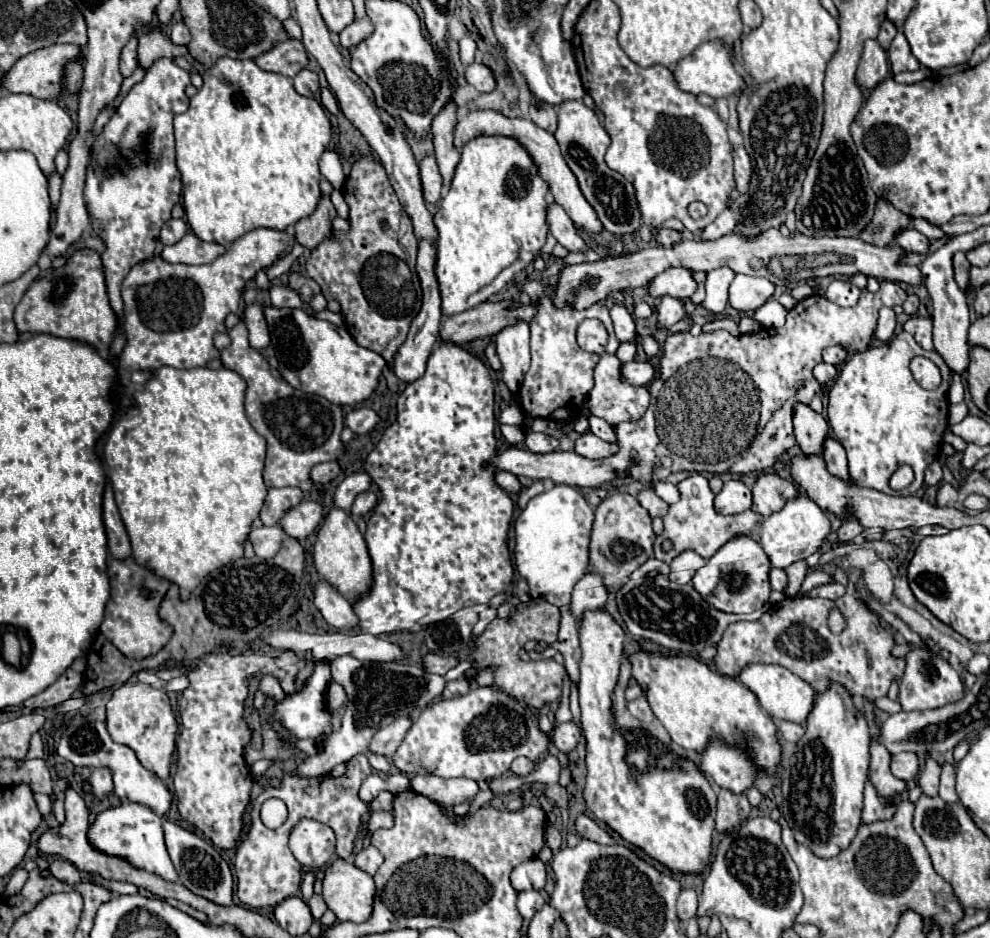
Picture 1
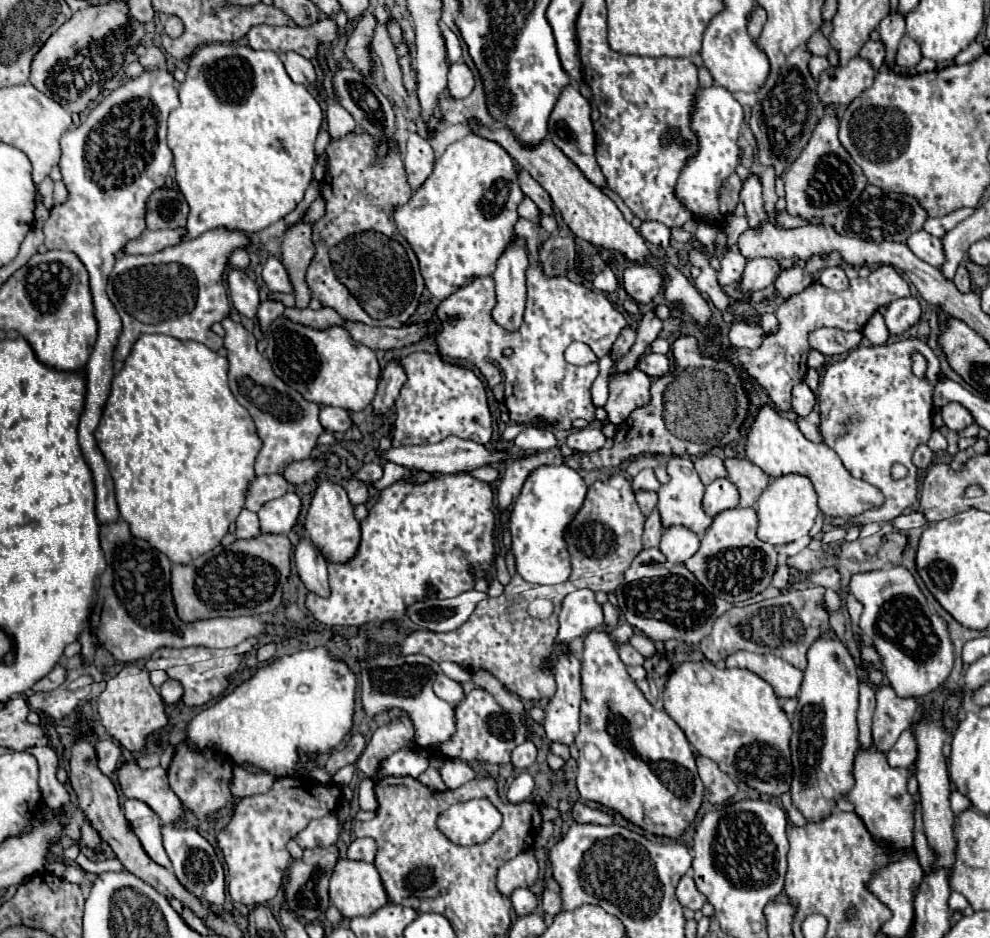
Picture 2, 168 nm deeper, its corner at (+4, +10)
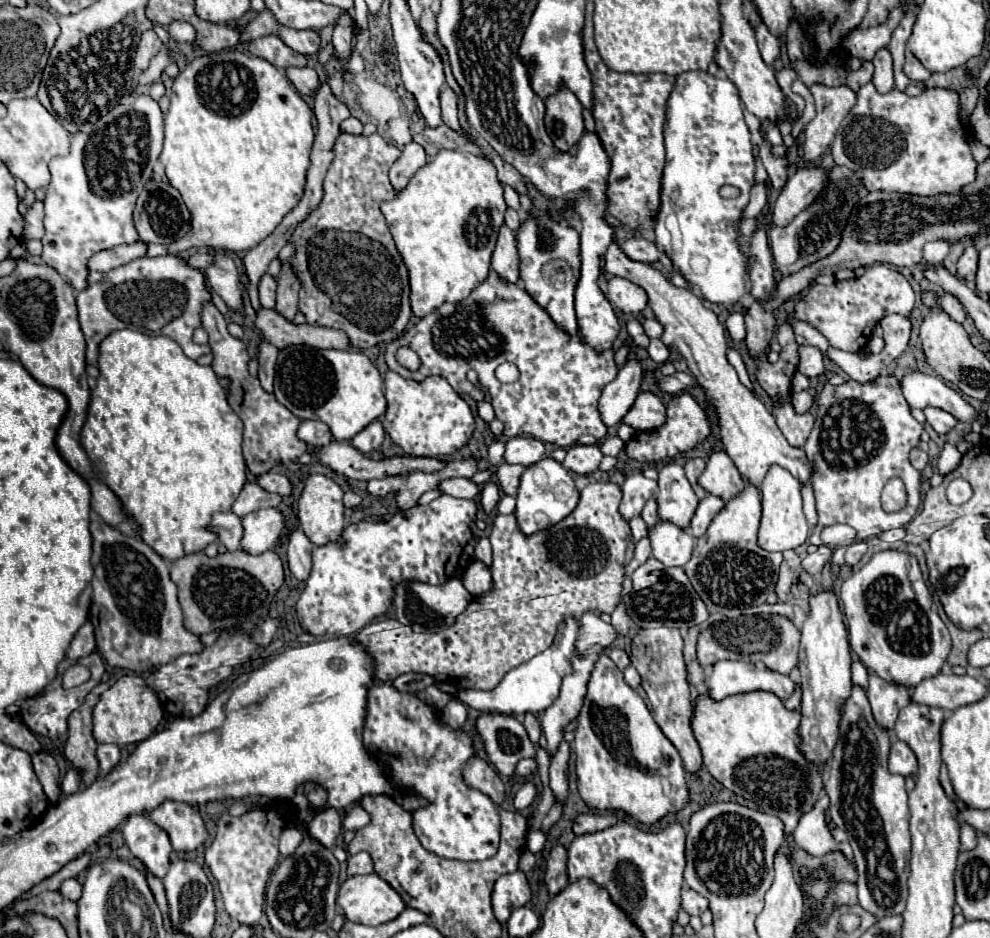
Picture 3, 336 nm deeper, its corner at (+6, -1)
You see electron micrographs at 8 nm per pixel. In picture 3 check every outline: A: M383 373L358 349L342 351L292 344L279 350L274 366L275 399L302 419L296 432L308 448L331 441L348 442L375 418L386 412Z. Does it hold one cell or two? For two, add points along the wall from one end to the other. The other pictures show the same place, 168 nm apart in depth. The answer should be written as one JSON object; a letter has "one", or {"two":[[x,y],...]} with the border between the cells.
{"A":{"two":[[302,420],[322,420],[327,425],[334,439]]}}

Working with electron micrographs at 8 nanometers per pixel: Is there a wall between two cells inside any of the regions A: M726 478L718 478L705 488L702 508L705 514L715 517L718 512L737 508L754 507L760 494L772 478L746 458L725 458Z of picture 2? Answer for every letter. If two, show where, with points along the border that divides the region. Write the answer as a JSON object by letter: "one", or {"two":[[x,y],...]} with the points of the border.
{"A":{"two":[[726,478],[737,489],[739,505]]}}

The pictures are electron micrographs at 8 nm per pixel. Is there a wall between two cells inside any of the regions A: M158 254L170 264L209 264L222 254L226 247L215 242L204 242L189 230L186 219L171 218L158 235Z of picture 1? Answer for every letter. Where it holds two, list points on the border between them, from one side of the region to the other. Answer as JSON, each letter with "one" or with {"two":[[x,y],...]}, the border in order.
{"A":{"two":[[189,230],[175,243],[161,245]]}}

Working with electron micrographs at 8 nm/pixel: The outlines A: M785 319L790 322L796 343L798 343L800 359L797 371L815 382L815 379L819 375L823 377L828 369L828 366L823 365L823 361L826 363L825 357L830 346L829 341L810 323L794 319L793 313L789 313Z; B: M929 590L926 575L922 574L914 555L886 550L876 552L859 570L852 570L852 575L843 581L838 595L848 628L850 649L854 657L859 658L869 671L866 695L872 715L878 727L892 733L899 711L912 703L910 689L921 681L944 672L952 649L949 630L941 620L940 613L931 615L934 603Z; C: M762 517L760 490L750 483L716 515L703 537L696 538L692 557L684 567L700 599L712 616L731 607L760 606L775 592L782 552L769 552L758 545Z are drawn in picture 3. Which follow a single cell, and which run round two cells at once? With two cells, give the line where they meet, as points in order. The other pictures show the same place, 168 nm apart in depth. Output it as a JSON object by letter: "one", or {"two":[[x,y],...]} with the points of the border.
{"A":{"two":[[798,345],[809,344],[815,346],[825,356]]},"B":{"two":[[869,671],[874,672],[888,682],[899,683],[909,689]]},"C":"one"}

